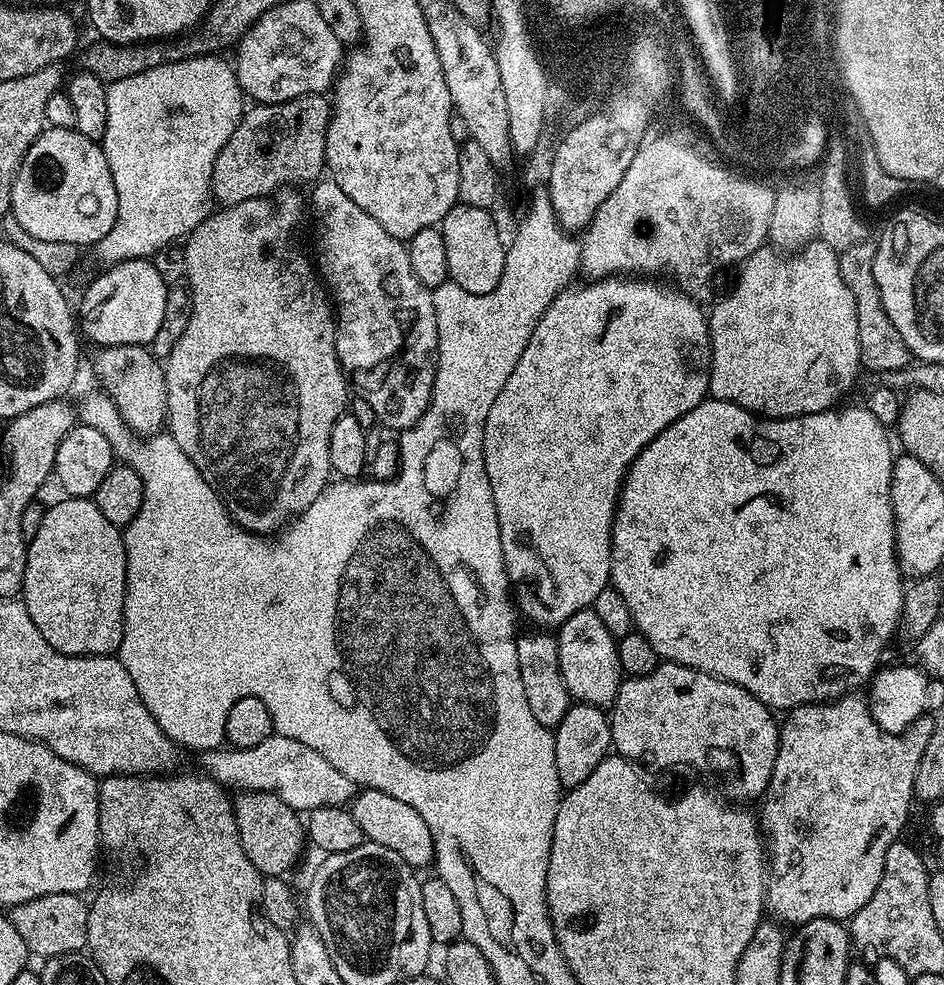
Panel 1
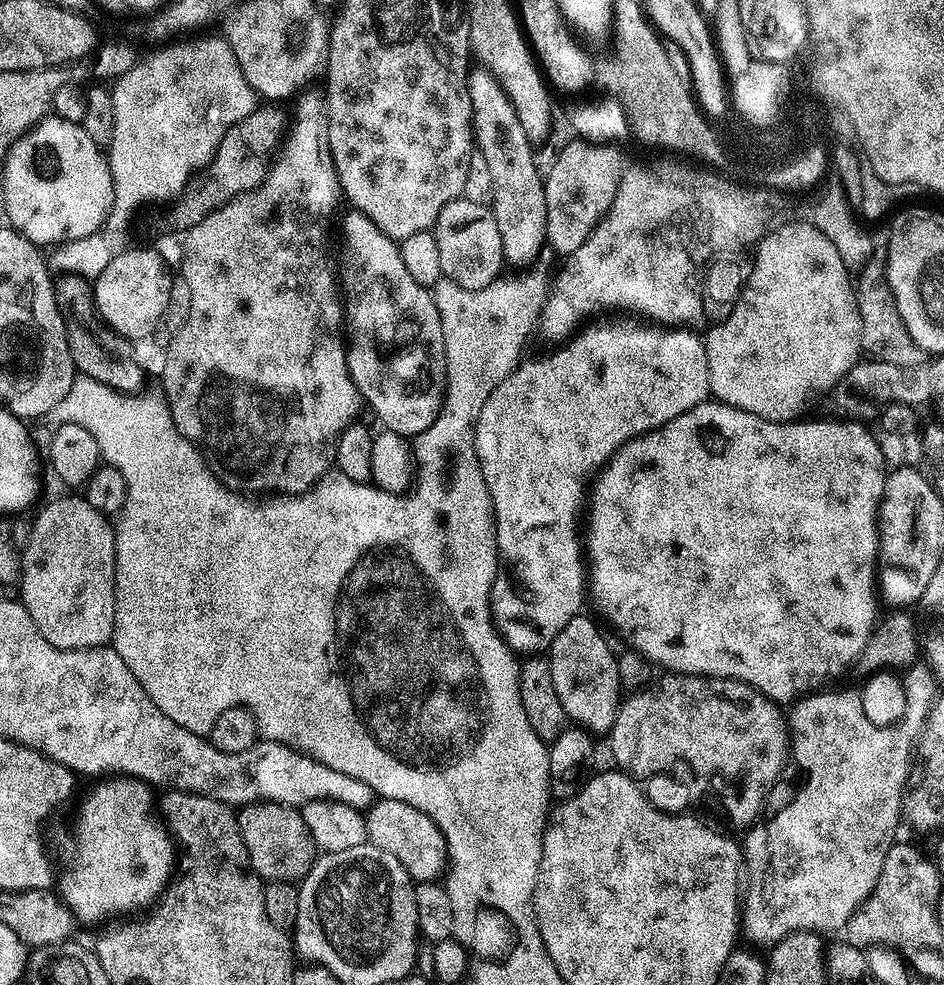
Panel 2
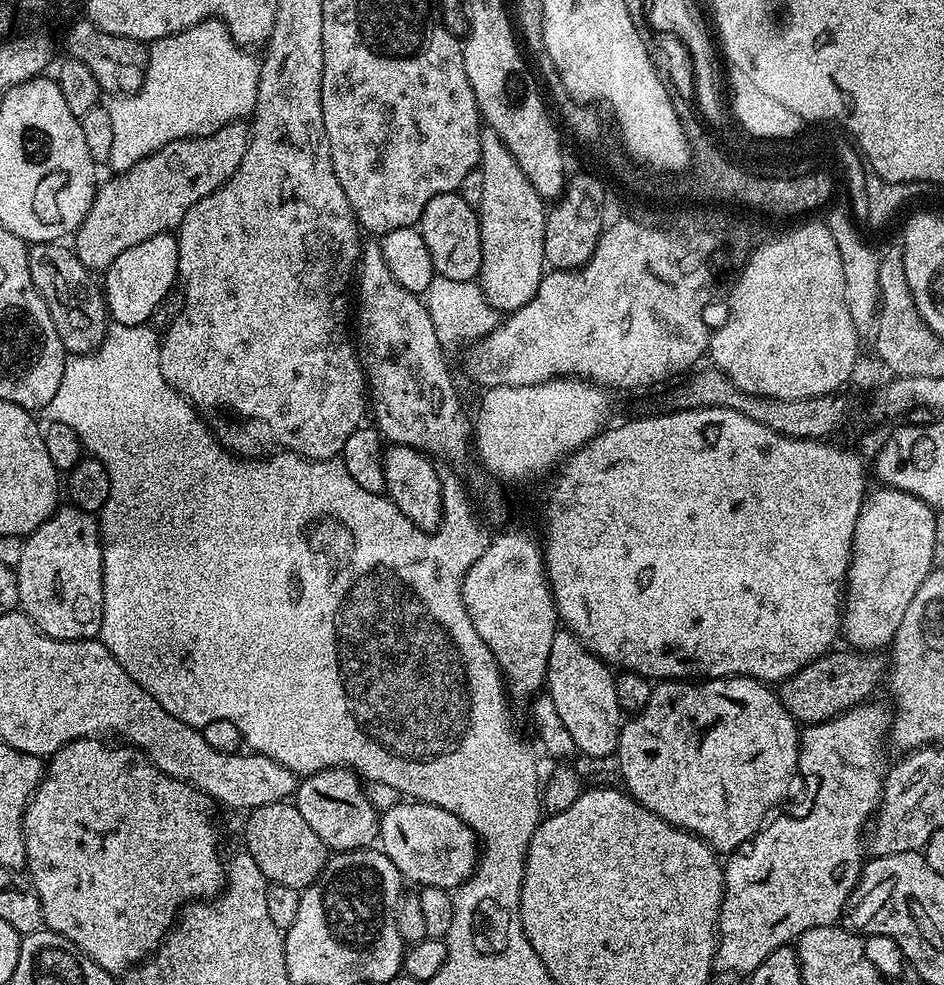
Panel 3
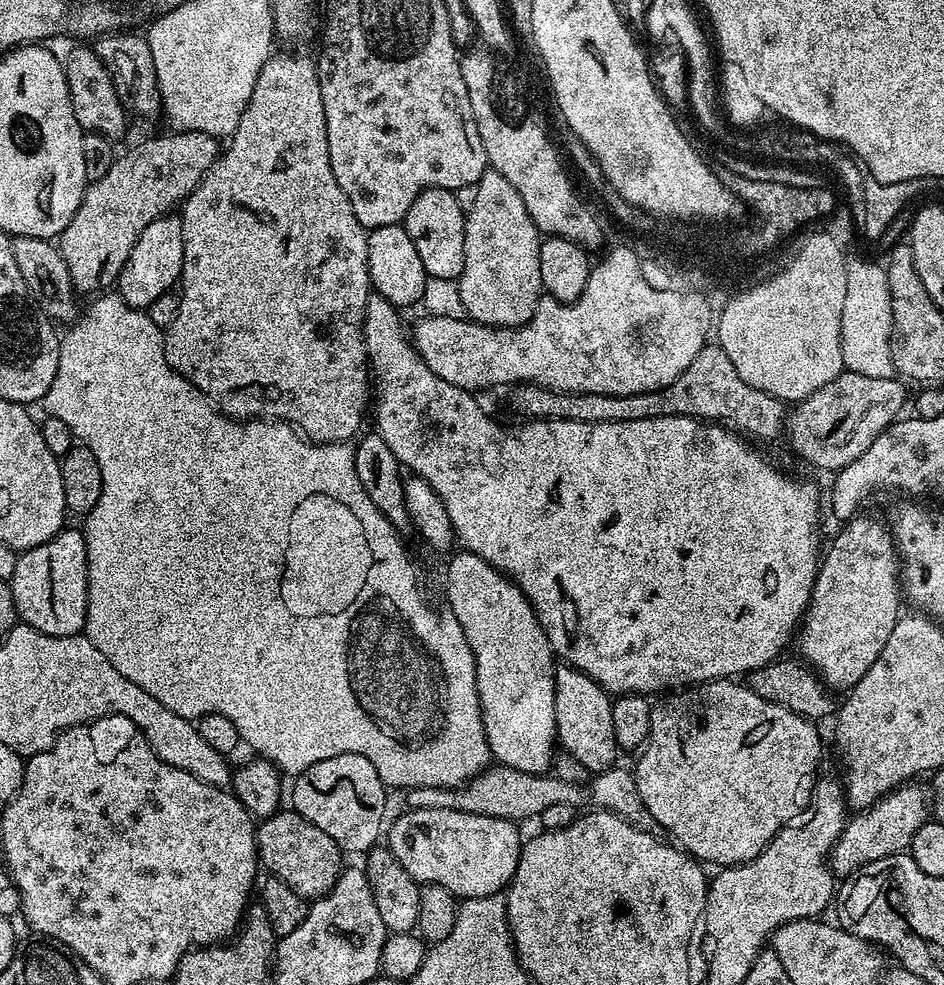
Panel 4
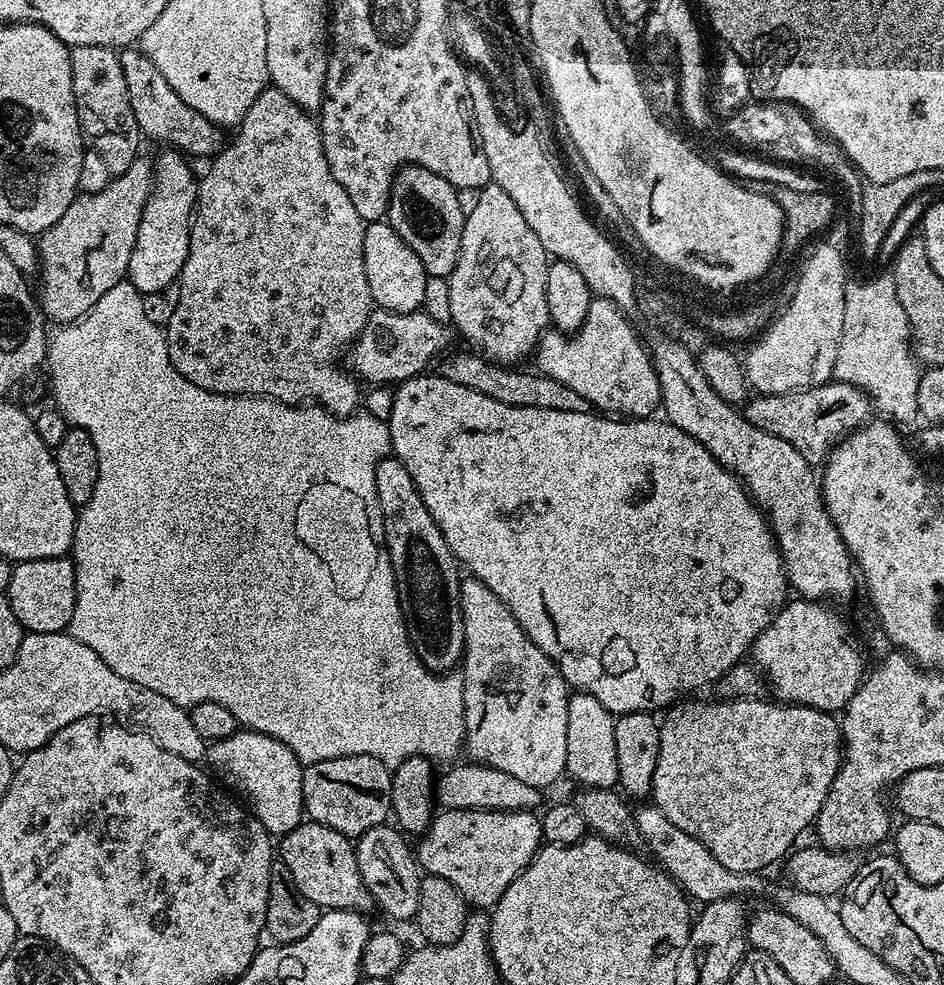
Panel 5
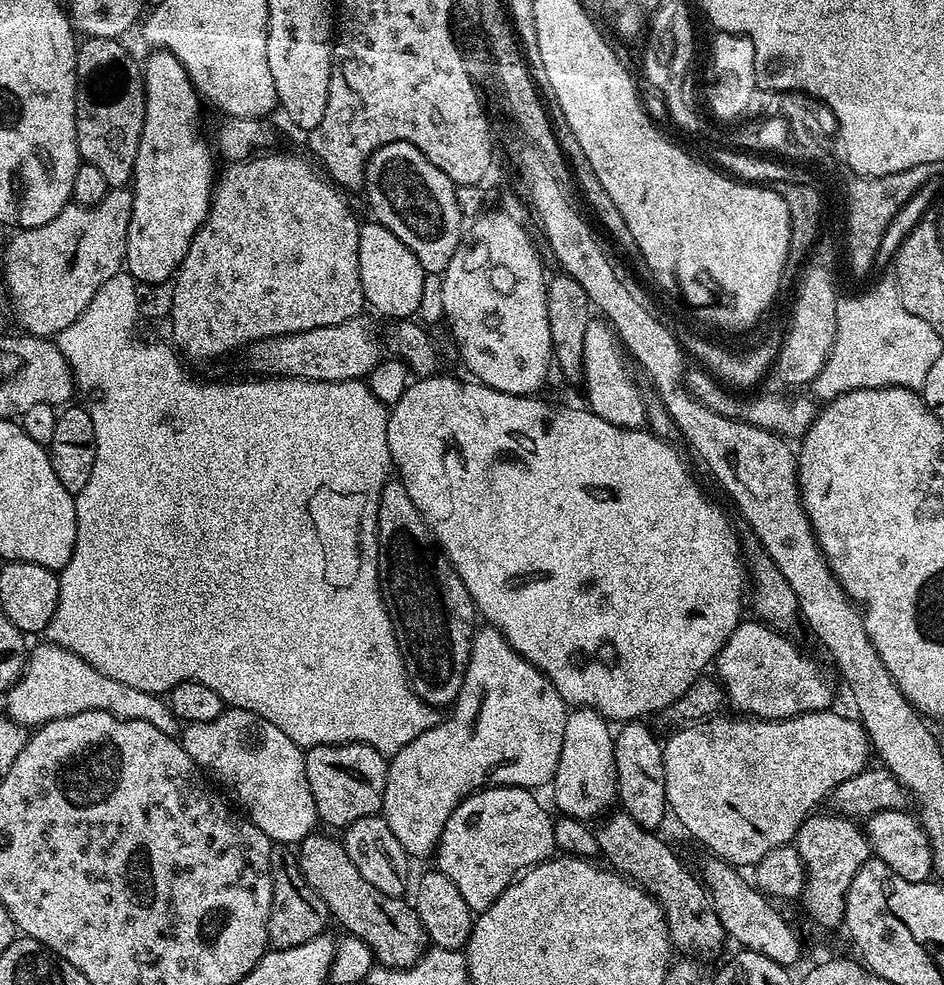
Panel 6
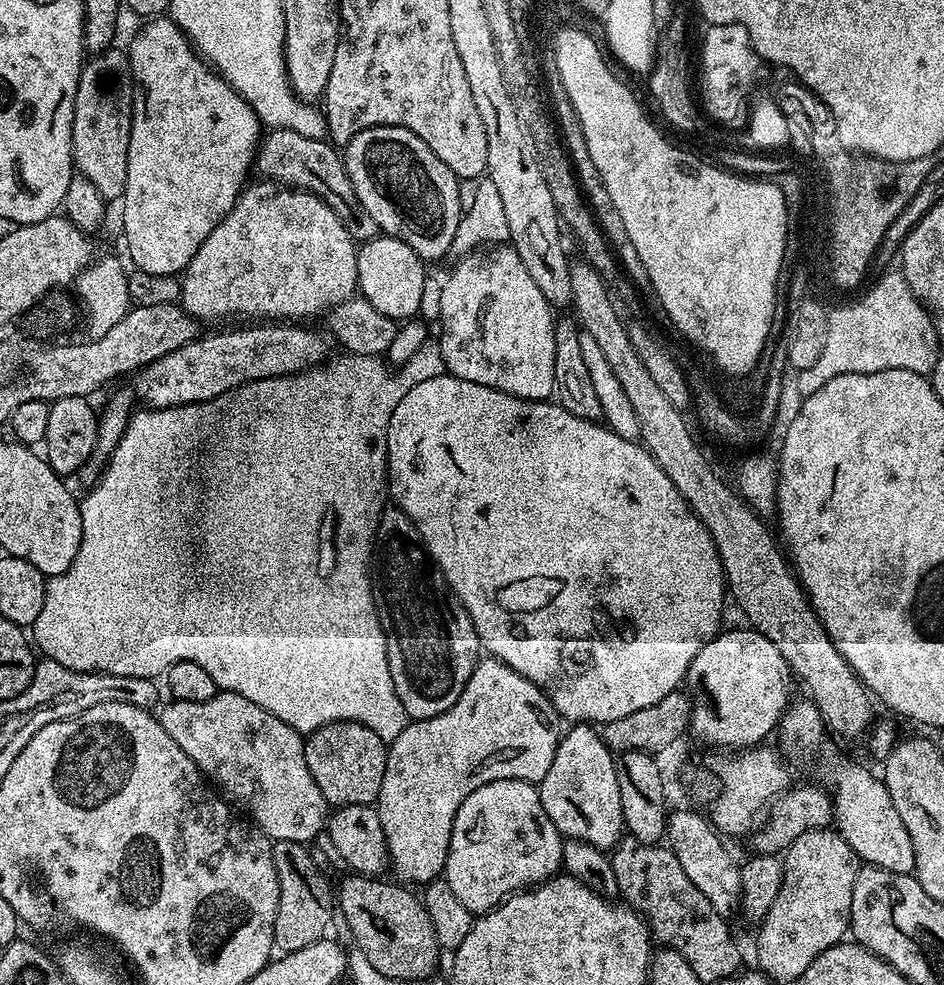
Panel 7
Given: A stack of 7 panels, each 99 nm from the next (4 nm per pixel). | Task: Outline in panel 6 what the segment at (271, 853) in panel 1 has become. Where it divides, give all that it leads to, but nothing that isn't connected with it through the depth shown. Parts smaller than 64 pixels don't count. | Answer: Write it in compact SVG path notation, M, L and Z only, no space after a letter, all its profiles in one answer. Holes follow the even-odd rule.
M317 830L312 835L300 841L298 855L302 874L306 874L306 882L314 886L314 890L326 902L331 919L336 920L345 928L344 932L349 936L356 936L369 947L375 956L375 963L385 968L409 968L418 963L424 957L430 941L422 922L418 918L415 907L408 904L406 899L399 896L384 894L377 887L370 885L366 879L359 874L357 866L350 860L350 856L344 849L343 843L332 836L323 836L323 831Z

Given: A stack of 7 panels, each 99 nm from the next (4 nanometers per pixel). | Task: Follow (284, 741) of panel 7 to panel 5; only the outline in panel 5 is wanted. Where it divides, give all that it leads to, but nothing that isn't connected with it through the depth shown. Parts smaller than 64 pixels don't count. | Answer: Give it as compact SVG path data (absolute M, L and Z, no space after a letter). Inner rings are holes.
M238 730L233 736L213 740L207 745L206 764L217 777L220 775L245 796L243 799L252 815L273 837L285 836L305 819L302 794L305 765L301 764L294 750L278 742L278 738L270 738L261 732Z

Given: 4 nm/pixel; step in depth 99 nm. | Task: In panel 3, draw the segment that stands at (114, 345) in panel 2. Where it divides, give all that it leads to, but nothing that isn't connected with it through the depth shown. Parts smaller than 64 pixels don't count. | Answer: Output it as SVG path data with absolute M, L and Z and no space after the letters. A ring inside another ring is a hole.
M64 242L31 245L28 249L30 278L34 286L38 286L38 294L42 294L46 310L50 310L50 318L54 318L54 326L58 330L58 338L62 338L65 353L84 356L100 347L104 335L108 333L110 317L97 277L66 245Z

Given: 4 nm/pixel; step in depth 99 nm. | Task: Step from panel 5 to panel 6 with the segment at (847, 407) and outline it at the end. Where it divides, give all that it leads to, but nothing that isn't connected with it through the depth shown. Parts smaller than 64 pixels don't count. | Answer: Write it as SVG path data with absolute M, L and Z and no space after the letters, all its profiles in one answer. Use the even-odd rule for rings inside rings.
M696 366L687 373L686 387L688 393L702 406L714 410L714 414L722 414L731 420L741 420L750 426L758 426L767 432L775 432L777 436L785 438L803 438L808 432L808 427L814 422L818 411L818 404L811 395L805 396L779 396L776 392L757 391L755 394L737 394L733 389L726 388L704 371L703 368Z

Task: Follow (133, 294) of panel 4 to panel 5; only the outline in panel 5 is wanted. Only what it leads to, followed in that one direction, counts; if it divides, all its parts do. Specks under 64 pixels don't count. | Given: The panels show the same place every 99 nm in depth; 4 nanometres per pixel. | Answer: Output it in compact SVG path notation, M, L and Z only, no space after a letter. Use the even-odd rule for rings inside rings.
M164 151L168 152L155 157L152 196L142 210L142 218L138 222L138 238L134 238L134 250L130 250L130 266L126 279L142 294L164 292L171 284L173 287L179 281L186 254L190 250L198 176L197 173L192 173L191 166L187 164L189 161L179 151Z

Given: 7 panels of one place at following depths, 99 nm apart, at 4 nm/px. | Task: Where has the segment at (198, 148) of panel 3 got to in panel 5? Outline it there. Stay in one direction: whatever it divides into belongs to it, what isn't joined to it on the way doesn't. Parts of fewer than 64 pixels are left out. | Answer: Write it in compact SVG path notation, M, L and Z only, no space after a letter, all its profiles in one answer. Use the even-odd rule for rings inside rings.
M137 158L123 174L117 175L106 186L106 190L97 192L80 192L66 206L66 214L54 222L45 232L39 233L40 266L38 281L38 303L41 312L49 321L57 320L57 325L70 324L80 320L120 280L125 279L130 266L130 250L134 250L134 238L138 238L138 222L142 218L142 210L152 196L154 164L151 159Z

